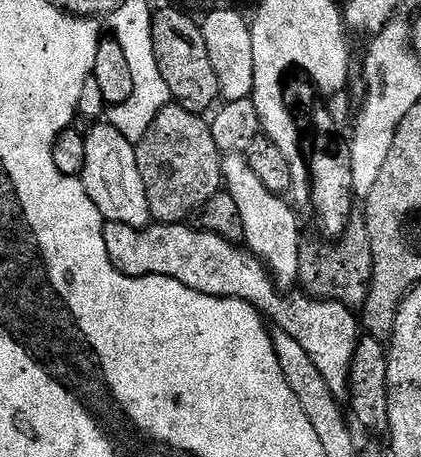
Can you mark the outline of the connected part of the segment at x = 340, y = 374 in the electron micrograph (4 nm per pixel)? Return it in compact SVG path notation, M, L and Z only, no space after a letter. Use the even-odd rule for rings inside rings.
M106 222L102 228L104 248L108 248L114 268L129 278L168 276L180 280L180 284L188 284L188 288L196 292L204 292L204 296L235 298L252 304L259 314L269 319L277 329L288 332L288 336L308 352L312 364L316 364L320 376L324 376L332 396L345 399L350 392L352 356L360 337L359 315L344 304L315 300L302 292L285 298L282 295L285 293L274 285L265 264L249 250L191 226L151 224L132 228L128 224Z

